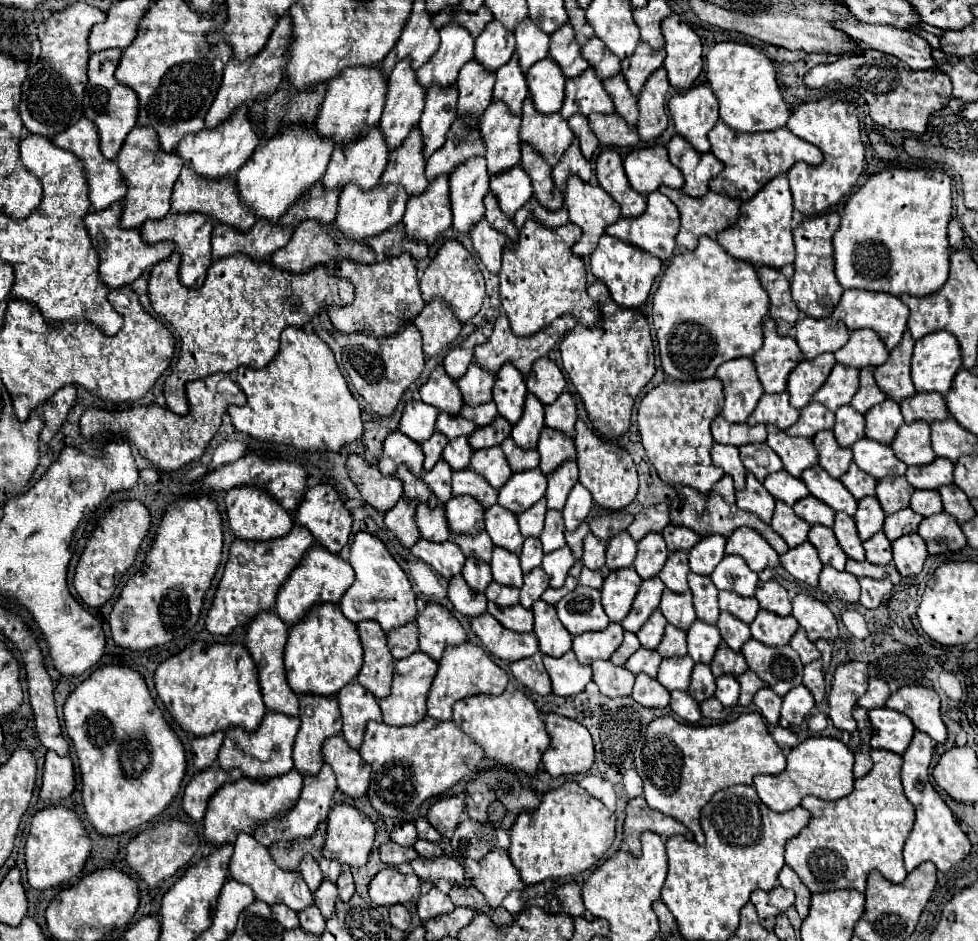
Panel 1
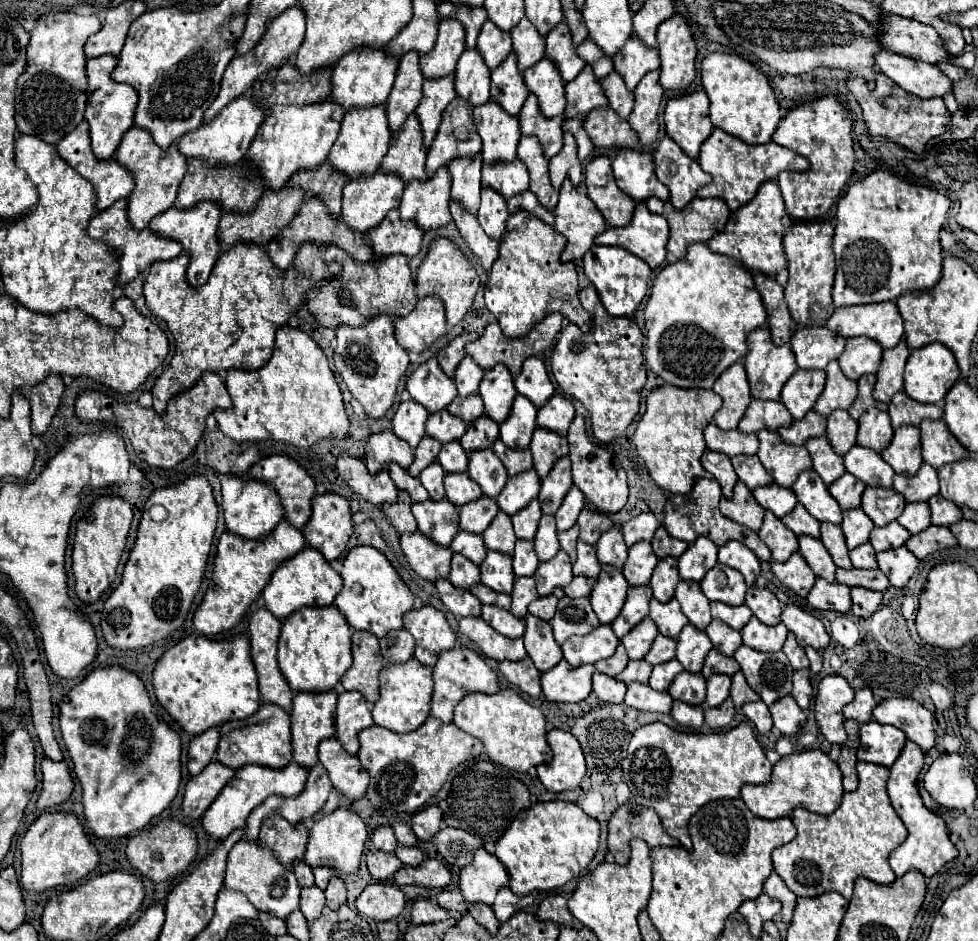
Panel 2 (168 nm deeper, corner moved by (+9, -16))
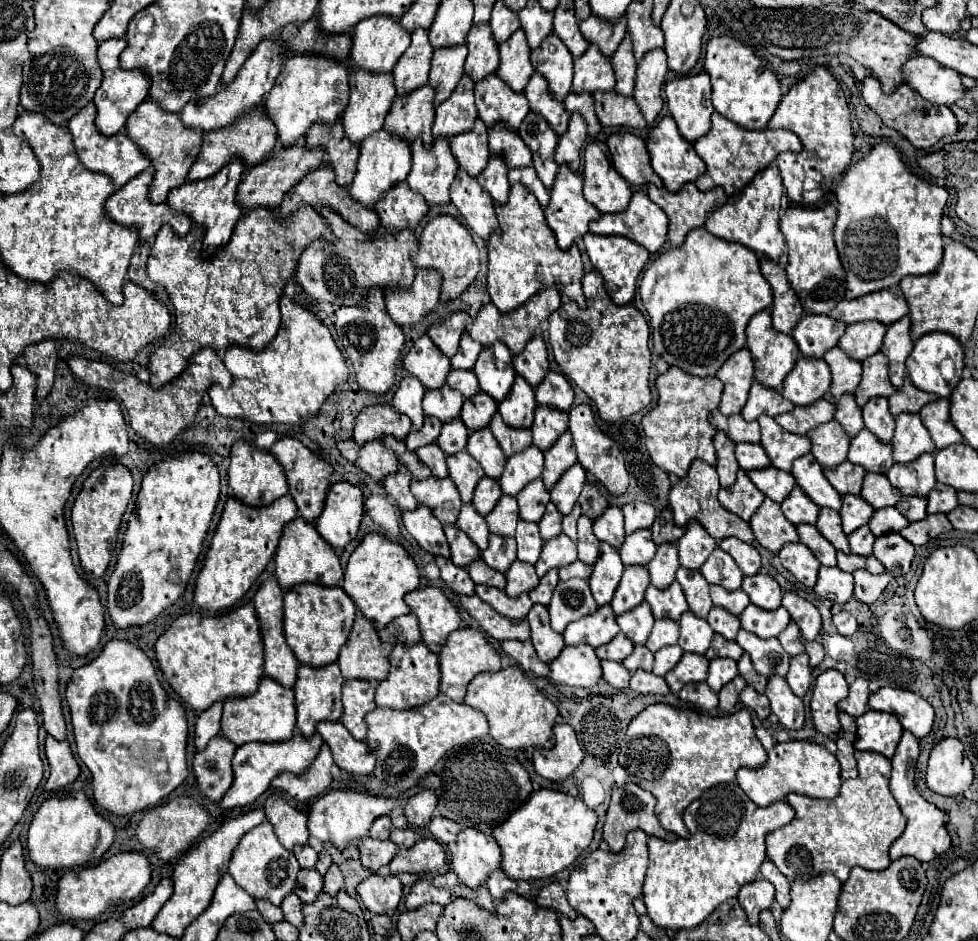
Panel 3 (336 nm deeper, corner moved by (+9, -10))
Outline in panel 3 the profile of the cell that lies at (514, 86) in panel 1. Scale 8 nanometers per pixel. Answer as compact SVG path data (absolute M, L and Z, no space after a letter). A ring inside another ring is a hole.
M521 28L507 42L499 46L501 64L499 64L497 76L515 92L523 92L529 78L533 76L529 54L531 50L525 42L525 32Z

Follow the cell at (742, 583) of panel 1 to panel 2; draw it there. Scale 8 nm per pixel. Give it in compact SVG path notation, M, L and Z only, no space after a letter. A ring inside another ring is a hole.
M715 564L701 580L701 588L709 600L719 600L731 606L739 606L745 602L747 584L741 572L725 564Z

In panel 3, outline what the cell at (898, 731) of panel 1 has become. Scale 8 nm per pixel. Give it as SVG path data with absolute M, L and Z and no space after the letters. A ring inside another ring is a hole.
M869 710L857 718L855 750L877 752L885 758L893 758L901 734L903 726L893 714Z

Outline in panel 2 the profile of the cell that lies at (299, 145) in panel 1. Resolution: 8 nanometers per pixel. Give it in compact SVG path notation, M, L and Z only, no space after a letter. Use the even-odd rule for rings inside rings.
M331 96L321 104L317 102L305 106L271 106L247 152L247 160L255 164L259 174L265 178L267 188L277 190L285 186L297 170L315 168L327 160L329 150L339 136L343 114L345 112L341 110L341 104L331 100Z

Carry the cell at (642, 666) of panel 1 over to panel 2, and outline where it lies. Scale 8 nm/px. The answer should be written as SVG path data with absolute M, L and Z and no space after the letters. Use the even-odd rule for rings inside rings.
M631 660L627 664L627 668L617 674L617 678L621 678L625 684L629 684L633 680L645 684L649 680L649 674L651 674L651 664L649 662L645 662L645 660Z

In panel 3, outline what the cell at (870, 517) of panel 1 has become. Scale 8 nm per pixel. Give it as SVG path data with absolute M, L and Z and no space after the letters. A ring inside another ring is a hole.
M845 494L843 496L843 508L839 510L841 520L843 520L843 530L845 534L851 534L853 530L861 528L863 524L869 522L869 518L873 516L873 508L861 498L861 496L853 496L853 494Z

